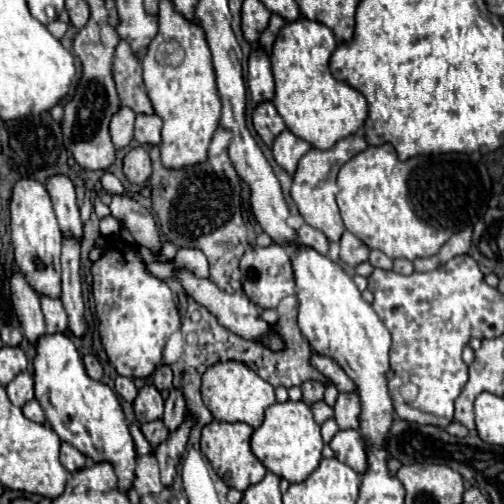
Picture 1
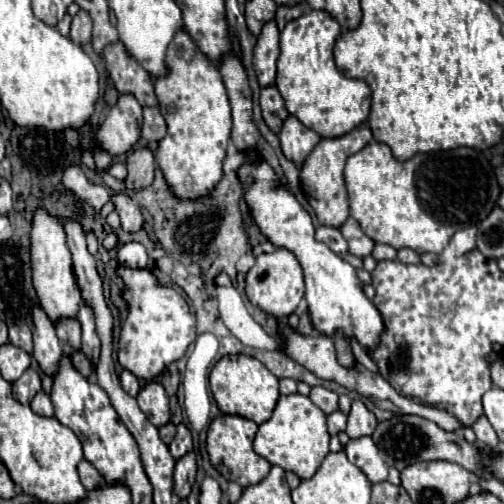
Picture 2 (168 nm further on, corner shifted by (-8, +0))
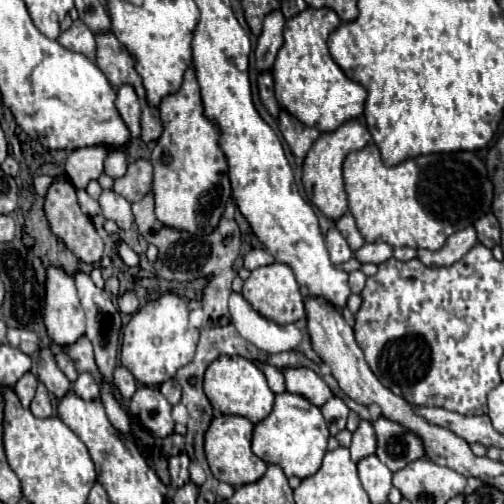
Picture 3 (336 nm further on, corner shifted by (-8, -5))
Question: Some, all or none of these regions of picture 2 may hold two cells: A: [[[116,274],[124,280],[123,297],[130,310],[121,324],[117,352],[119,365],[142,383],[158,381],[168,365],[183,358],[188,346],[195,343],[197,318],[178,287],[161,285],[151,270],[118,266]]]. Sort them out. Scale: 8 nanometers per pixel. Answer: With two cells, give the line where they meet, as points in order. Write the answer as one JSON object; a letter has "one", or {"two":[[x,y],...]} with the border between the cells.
{"A":"one"}

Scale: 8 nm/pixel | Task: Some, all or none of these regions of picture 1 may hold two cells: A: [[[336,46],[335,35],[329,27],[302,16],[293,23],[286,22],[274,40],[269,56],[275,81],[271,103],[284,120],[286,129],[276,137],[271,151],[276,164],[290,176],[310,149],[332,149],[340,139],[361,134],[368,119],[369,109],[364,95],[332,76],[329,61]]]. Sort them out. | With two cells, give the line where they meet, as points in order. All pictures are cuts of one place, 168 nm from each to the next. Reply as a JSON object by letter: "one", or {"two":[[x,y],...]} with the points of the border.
{"A":{"two":[[286,129],[303,138],[312,147]]}}

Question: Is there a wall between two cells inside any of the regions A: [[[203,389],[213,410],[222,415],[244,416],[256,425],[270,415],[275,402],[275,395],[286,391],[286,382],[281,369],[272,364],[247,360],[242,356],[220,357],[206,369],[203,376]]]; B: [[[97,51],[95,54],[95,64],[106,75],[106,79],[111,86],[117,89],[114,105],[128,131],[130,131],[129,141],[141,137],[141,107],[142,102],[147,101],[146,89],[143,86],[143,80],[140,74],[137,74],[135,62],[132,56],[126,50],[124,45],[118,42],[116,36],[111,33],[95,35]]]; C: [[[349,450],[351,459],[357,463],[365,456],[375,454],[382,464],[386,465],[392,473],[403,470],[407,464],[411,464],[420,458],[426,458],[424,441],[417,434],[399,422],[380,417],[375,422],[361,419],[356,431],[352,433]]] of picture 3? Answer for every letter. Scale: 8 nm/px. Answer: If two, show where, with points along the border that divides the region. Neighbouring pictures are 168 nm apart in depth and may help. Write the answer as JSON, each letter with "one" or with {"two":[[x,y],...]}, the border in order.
{"A":{"two":[[255,361],[265,377],[267,386],[274,395]]},"B":{"two":[[117,89],[121,85],[128,84],[141,102]]},"C":{"two":[[371,422],[376,441],[375,453]]}}

